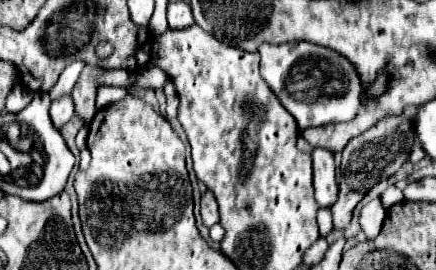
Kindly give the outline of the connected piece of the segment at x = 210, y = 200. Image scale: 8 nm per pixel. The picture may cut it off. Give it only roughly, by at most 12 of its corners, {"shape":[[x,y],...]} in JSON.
{"shape":[[213,192],[201,196],[201,218],[207,228],[219,220]]}

